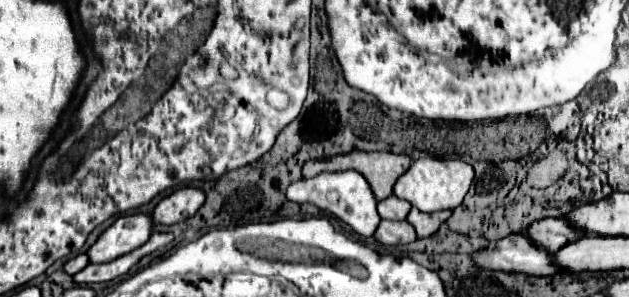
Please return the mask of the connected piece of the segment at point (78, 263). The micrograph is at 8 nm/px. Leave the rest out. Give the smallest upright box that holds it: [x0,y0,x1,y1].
[64,253,90,275]

